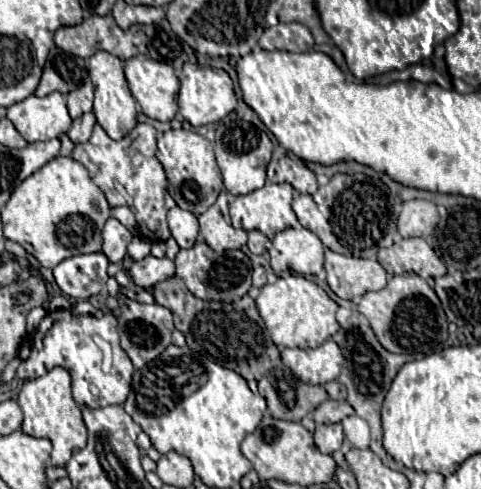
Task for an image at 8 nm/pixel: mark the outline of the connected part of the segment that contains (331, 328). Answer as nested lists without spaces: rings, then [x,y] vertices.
[[[301,275],[267,283],[257,297],[257,309],[273,343],[279,349],[319,347],[323,341],[327,341],[339,331],[339,323],[335,319],[339,305],[319,285],[315,285],[313,281],[307,281]]]

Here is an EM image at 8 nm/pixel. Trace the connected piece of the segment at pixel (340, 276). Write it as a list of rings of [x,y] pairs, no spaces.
[[[327,247],[325,271],[331,291],[341,299],[357,299],[367,291],[383,289],[387,283],[387,273],[375,259],[345,257]]]

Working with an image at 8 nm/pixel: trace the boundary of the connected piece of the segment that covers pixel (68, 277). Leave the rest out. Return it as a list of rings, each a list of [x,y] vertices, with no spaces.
[[[91,253],[91,255],[75,255],[69,259],[63,259],[55,269],[55,281],[59,289],[73,297],[73,299],[89,299],[91,295],[97,295],[109,275],[107,275],[107,257],[103,253]]]

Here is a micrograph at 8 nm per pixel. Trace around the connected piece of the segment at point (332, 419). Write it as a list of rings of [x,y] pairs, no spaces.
[[[327,399],[325,403],[321,403],[315,413],[313,413],[313,419],[315,423],[339,423],[343,421],[345,417],[353,415],[353,407],[347,403],[347,401],[333,401],[333,399]]]

